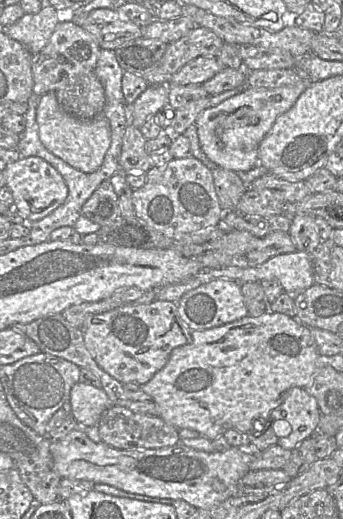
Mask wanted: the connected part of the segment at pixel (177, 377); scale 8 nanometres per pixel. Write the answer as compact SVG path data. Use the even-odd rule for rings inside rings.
M266 312L260 316L247 316L240 320L211 329L193 330L191 337L192 341L190 343L175 348L172 351L167 364L155 373L147 383L140 386L141 389L152 398L152 401L155 403L159 411L159 417L161 417L167 424L178 430L183 428L195 430L201 436L210 440L222 437L228 429L235 429L241 433L248 433L254 422L267 417L270 418L271 412L283 402L289 390L292 388L305 388L308 386L323 365L323 358L318 353L317 345L311 334L310 328L299 322L297 319L282 313Z

